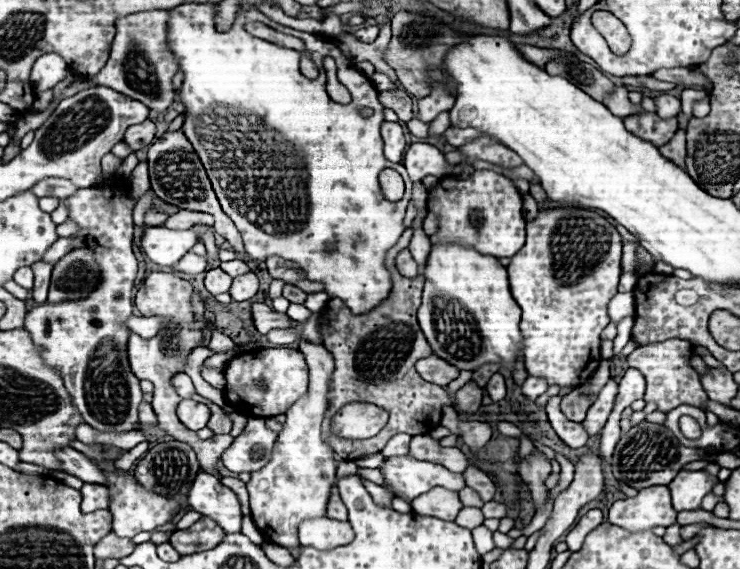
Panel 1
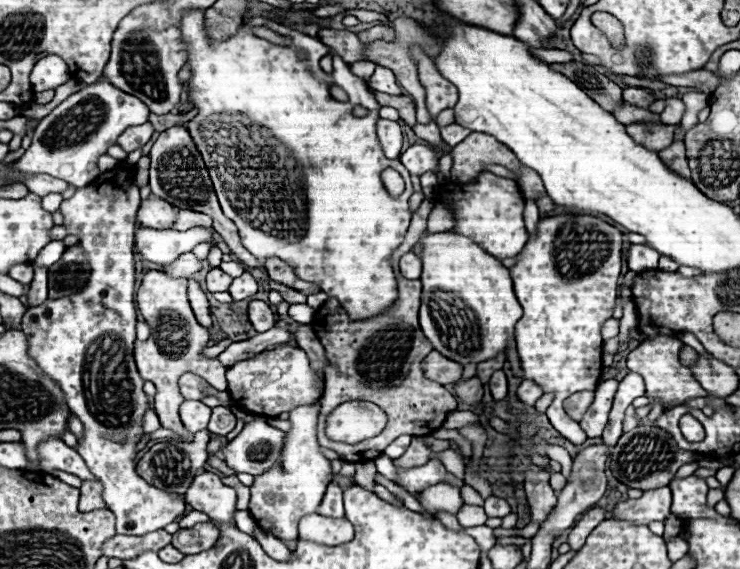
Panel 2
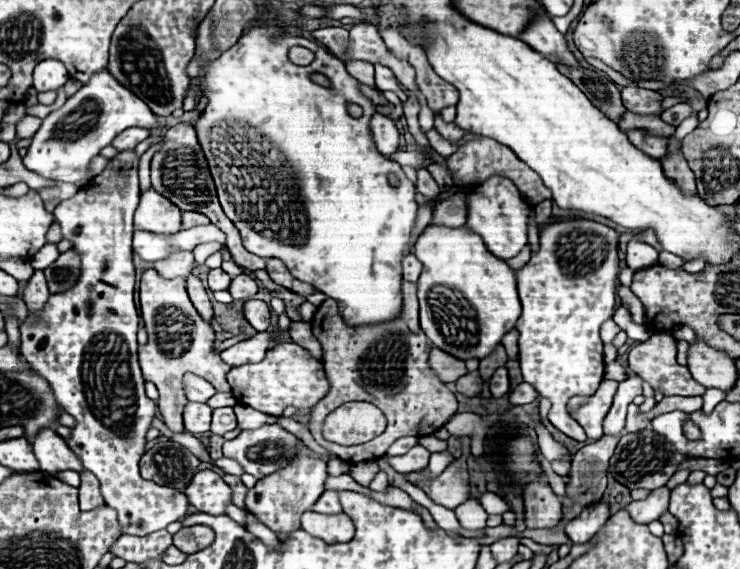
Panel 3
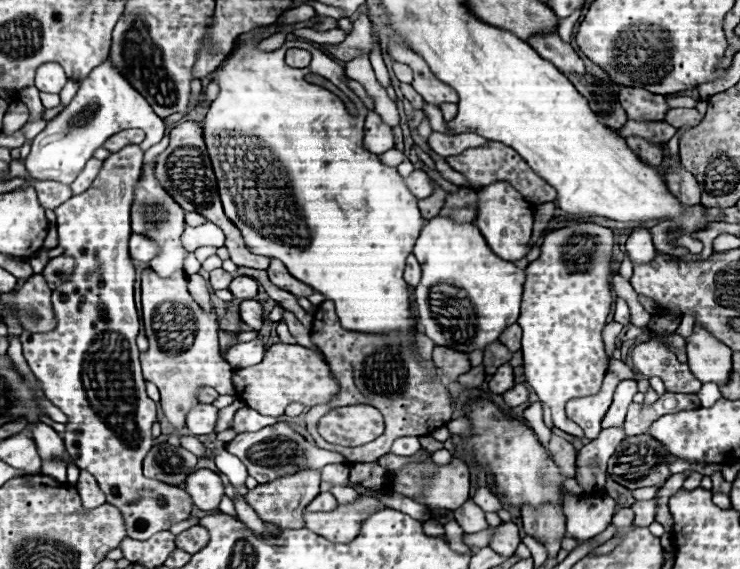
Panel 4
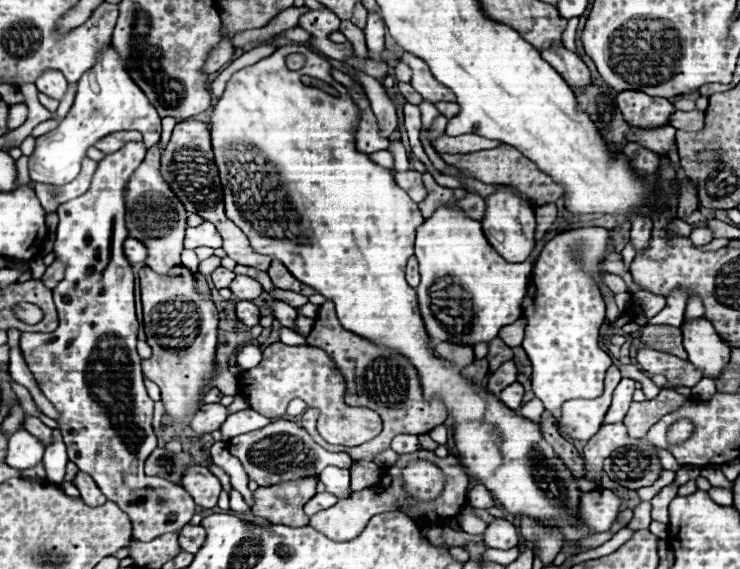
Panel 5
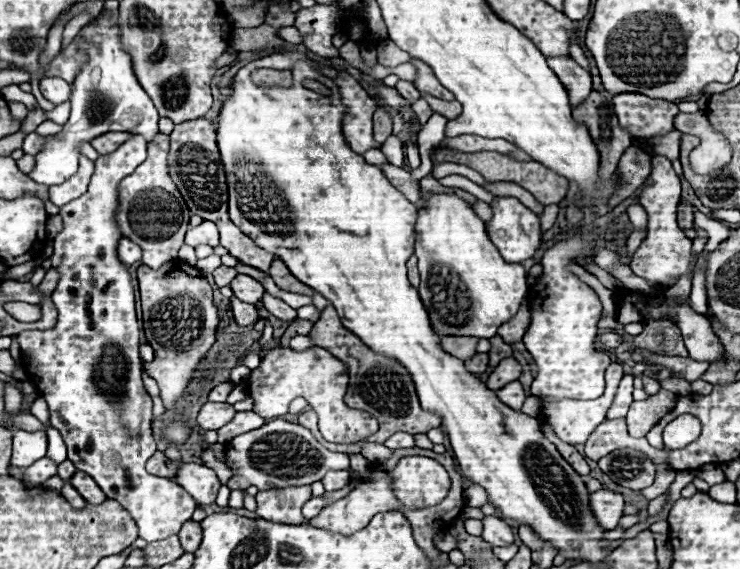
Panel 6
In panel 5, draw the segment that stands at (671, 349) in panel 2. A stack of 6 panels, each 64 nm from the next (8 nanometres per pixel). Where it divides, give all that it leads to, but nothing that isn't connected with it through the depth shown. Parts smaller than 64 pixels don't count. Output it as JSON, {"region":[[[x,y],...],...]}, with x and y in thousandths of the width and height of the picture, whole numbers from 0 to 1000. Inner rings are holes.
{"region":[[[876,608],[859,619],[859,636],[868,654],[897,657],[905,678],[938,682],[949,668],[946,650],[938,647],[930,633],[919,633],[911,622],[900,622],[895,615],[884,615]]]}

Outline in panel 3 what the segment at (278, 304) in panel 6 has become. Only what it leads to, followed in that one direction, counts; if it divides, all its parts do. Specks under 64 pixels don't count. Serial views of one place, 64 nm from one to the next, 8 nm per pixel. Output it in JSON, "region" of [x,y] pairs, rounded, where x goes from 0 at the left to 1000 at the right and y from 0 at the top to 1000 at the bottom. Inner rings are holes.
{"region":[[[395,566],[395,569],[392,569],[392,594],[395,594],[403,608],[414,612],[414,615],[422,622],[422,629],[435,633],[435,608],[432,608],[432,601],[422,591],[422,580],[419,580],[419,569],[416,569],[416,566]]]}

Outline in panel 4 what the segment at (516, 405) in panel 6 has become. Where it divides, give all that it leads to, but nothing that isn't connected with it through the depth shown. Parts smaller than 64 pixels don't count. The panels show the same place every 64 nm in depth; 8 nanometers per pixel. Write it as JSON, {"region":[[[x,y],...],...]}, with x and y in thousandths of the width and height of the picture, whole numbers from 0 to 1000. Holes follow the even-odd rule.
{"region":[[[697,675],[697,678],[692,678],[686,689],[681,689],[678,696],[681,696],[681,707],[684,707],[689,717],[695,717],[695,714],[703,714],[703,710],[714,707],[714,682],[711,682],[708,675]]]}

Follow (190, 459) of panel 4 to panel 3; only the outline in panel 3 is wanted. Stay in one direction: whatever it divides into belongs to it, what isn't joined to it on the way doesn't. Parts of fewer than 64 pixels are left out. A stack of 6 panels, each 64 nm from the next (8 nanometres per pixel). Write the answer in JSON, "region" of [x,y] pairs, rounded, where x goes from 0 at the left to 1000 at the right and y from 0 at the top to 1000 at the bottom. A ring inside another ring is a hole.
{"region":[[[224,773],[203,787],[189,808],[189,833],[197,844],[214,847],[235,861],[249,861],[257,851],[257,840],[268,830],[270,805],[262,801],[254,787]]]}

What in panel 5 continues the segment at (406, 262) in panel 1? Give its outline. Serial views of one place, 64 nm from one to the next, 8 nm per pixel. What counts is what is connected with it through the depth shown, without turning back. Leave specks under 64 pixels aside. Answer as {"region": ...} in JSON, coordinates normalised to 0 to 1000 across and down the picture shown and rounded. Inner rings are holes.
{"region":[[[554,450],[554,457],[551,457],[551,467],[549,467],[549,492],[551,492],[551,499],[554,499],[557,506],[562,506],[562,503],[565,503],[565,496],[568,496],[568,482],[565,482],[565,457],[562,457],[559,450]]]}

